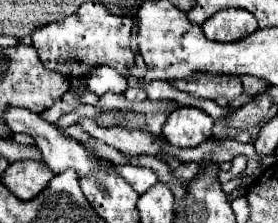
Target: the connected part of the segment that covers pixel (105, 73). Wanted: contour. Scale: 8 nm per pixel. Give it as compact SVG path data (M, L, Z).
M101 65L95 67L89 75L87 75L87 83L89 83L89 91L95 95L105 95L107 91L113 93L125 93L127 89L127 81L121 73L117 73L117 69Z

